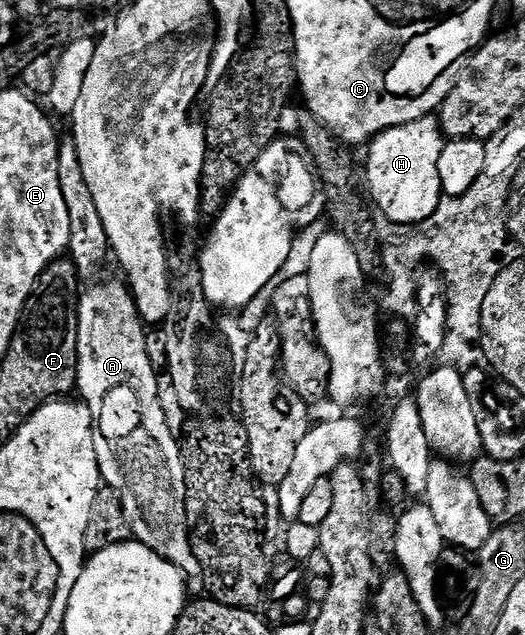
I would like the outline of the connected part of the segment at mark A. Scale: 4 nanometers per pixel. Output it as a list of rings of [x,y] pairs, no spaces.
[[[100,278],[98,281],[100,283],[95,283],[92,287],[84,286],[82,288],[81,294],[79,296],[79,308],[77,309],[77,325],[79,328],[77,329],[77,357],[79,358],[79,368],[77,369],[77,391],[78,394],[87,395],[90,391],[111,391],[107,396],[104,397],[103,400],[99,403],[99,411],[97,407],[97,414],[93,419],[93,426],[95,429],[95,452],[97,453],[97,465],[99,466],[99,477],[100,480],[110,490],[114,491],[116,495],[118,495],[119,500],[121,501],[121,505],[123,506],[123,512],[125,513],[125,517],[127,518],[127,524],[131,527],[131,534],[133,536],[134,542],[143,543],[149,549],[153,549],[153,553],[157,553],[161,557],[165,557],[165,561],[169,561],[173,566],[178,567],[180,571],[183,572],[184,576],[192,577],[191,575],[198,576],[200,574],[199,562],[197,561],[197,557],[193,557],[193,549],[191,548],[191,534],[187,531],[187,482],[185,481],[185,465],[183,464],[183,453],[181,450],[180,440],[177,438],[175,440],[175,435],[171,432],[171,423],[167,420],[167,411],[163,408],[163,403],[159,400],[159,379],[155,376],[155,367],[151,364],[151,355],[147,352],[147,335],[143,330],[145,330],[145,324],[142,319],[139,318],[139,310],[137,309],[137,305],[135,304],[135,299],[131,295],[131,289],[127,286],[126,282],[122,278],[119,279],[103,279]]]

